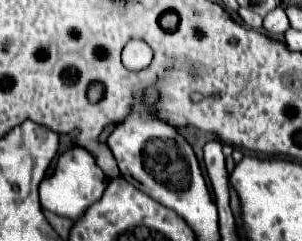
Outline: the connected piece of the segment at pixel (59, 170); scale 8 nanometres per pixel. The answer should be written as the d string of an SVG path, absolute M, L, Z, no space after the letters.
M73 147L59 157L53 175L41 181L41 205L61 217L77 221L79 217L83 217L89 205L101 199L105 189L107 189L107 177L103 175L95 157L91 157L91 153L83 147Z

